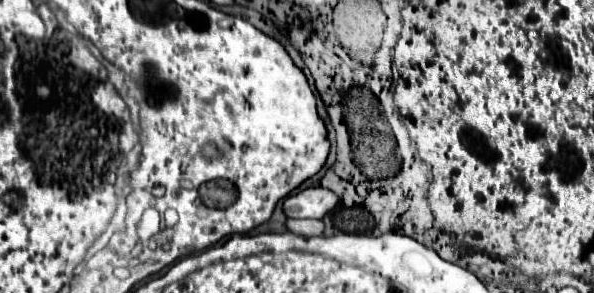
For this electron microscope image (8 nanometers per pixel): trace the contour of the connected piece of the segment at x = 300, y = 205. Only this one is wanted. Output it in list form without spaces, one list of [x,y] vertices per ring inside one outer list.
[[[307,187],[299,193],[285,197],[283,211],[287,217],[295,219],[321,219],[325,213],[333,211],[339,205],[339,197],[323,187]]]

